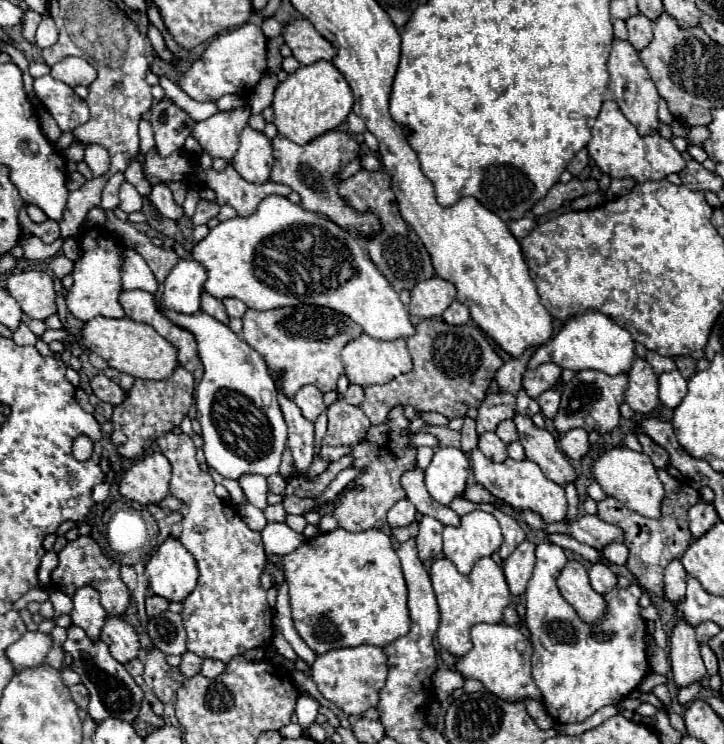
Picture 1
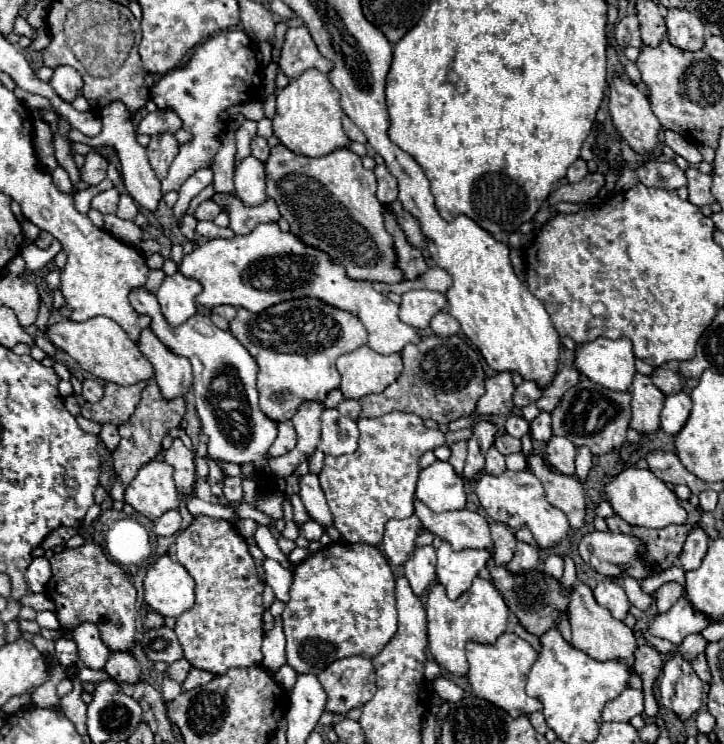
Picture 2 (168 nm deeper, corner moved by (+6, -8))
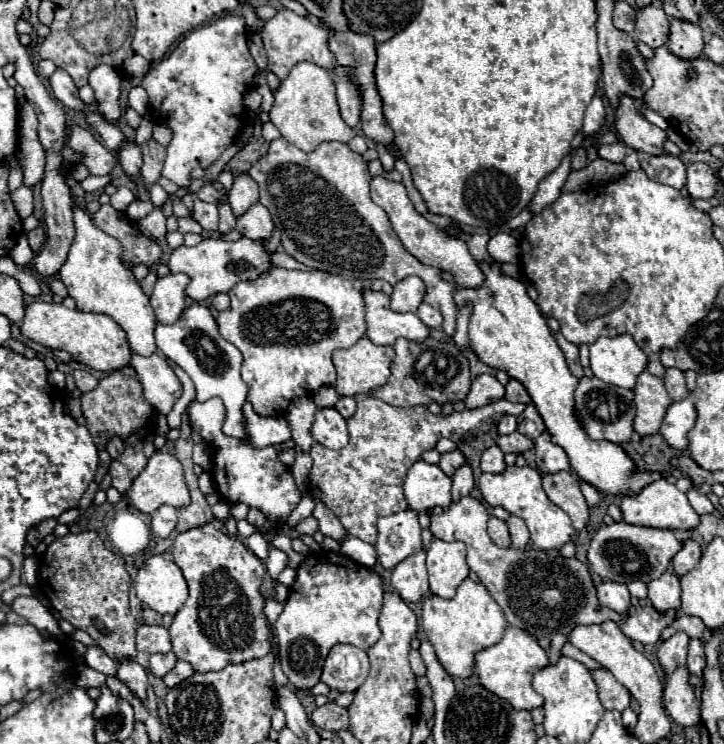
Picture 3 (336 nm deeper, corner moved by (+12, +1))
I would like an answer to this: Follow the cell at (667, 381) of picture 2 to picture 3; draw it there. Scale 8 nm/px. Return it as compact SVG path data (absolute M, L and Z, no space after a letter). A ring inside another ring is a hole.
M668 368L666 370L666 378L664 378L664 384L666 384L666 390L670 394L670 398L674 402L680 402L684 398L690 396L688 388L686 388L686 380L684 380L684 372L676 370L676 368Z

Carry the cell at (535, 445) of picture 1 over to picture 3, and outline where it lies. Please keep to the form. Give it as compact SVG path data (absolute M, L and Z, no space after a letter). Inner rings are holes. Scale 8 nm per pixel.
M556 472L544 474L542 482L548 498L572 518L576 530L582 530L588 524L590 510L580 492L580 480L572 472Z

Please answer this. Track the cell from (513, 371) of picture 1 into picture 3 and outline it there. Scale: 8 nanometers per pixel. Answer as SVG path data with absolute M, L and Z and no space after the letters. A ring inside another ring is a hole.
M482 374L472 382L464 402L466 402L466 408L480 408L500 398L504 398L504 386L492 374Z

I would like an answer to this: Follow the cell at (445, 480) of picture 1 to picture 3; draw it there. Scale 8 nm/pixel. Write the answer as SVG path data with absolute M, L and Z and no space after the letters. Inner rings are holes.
M418 460L408 470L404 480L404 496L408 508L418 514L432 514L434 508L446 510L452 504L450 486L452 480L440 470L440 466Z

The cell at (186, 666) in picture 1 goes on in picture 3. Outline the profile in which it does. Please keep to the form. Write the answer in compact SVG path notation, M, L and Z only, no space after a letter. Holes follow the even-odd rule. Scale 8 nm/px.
M172 652L168 654L152 654L150 656L150 672L154 676L166 676L176 664L176 656Z

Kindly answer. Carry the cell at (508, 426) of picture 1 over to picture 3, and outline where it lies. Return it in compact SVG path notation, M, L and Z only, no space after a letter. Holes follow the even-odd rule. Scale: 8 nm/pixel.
M512 432L508 436L498 436L496 444L500 446L502 452L514 452L514 454L524 454L526 450L530 450L534 446L534 442L520 432Z

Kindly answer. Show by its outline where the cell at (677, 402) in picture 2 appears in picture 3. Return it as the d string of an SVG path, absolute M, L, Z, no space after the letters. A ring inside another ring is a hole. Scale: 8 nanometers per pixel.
M690 398L682 402L674 402L662 422L660 434L664 440L676 448L676 450L686 450L688 448L688 430L696 424L696 408Z

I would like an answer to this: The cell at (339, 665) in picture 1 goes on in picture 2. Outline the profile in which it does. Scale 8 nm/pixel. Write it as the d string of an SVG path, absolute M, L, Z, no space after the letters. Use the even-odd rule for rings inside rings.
M360 655L334 661L318 675L318 681L328 695L324 711L338 715L346 715L350 709L360 709L376 691L374 667L370 659Z

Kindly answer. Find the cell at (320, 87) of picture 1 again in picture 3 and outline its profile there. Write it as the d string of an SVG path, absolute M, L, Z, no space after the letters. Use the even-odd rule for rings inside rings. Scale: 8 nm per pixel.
M298 62L288 78L274 92L274 106L270 110L270 122L280 130L280 134L304 152L316 150L322 142L338 140L350 142L358 132L352 130L340 116L336 104L336 86L328 70L312 64Z

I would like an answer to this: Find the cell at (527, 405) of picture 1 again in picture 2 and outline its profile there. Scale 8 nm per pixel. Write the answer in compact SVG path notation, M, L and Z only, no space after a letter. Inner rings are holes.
M510 415L506 421L506 433L510 433L512 437L522 437L530 431L530 423L526 419L522 419L520 415Z

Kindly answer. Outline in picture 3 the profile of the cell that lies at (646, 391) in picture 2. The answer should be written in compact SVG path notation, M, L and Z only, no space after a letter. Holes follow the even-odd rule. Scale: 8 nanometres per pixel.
M648 372L638 376L636 388L634 388L634 402L636 402L636 420L634 430L640 436L652 436L658 434L660 422L664 420L664 414L668 406L672 404L672 398L668 396L664 382Z

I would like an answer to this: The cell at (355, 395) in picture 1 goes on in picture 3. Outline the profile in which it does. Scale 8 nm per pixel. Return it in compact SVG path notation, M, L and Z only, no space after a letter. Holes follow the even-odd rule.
M340 398L334 408L336 408L344 418L350 418L350 416L356 412L356 400L354 400L354 398Z

